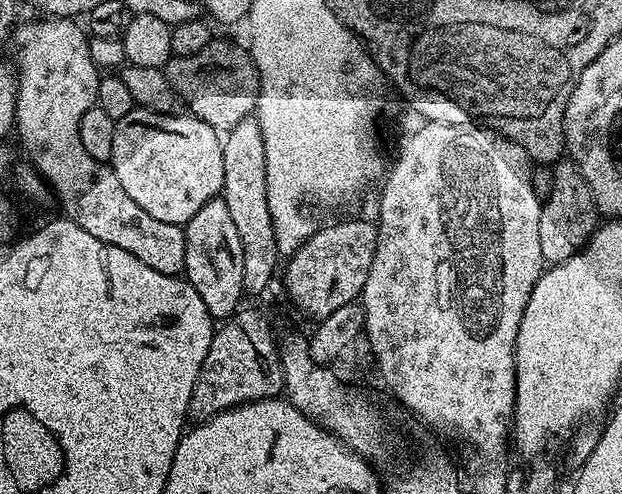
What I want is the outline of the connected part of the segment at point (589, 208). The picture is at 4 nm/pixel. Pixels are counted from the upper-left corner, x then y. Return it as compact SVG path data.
M561 159L555 162L550 195L543 198L538 219L538 244L542 246L545 262L554 266L579 253L598 228L596 217L598 210L592 192L575 161Z

